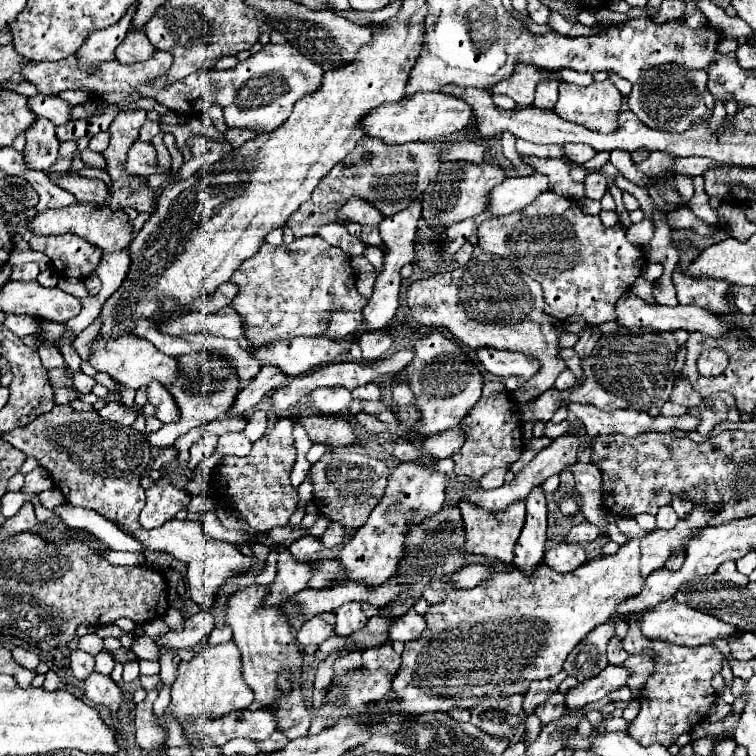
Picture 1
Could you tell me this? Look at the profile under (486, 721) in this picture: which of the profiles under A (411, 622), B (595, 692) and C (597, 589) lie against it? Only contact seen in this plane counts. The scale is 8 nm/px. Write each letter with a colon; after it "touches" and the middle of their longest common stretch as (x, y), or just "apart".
A: apart
B: apart
C: touches (495, 698)

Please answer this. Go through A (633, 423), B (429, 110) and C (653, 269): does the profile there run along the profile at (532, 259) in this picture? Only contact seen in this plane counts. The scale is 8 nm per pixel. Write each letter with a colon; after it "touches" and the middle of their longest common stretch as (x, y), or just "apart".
A: apart
B: apart
C: touches (643, 268)

